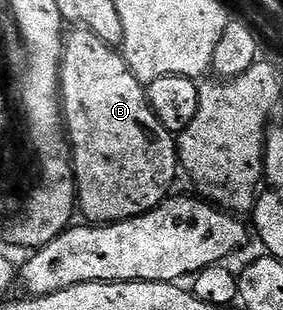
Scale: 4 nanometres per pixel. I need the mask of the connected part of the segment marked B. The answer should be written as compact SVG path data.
M84 28L68 31L63 38L63 61L59 67L59 94L65 131L73 153L77 208L92 225L115 224L153 210L172 191L175 168L180 167L176 137L153 114L147 104L147 90L131 73L119 48L111 48L97 34Z

